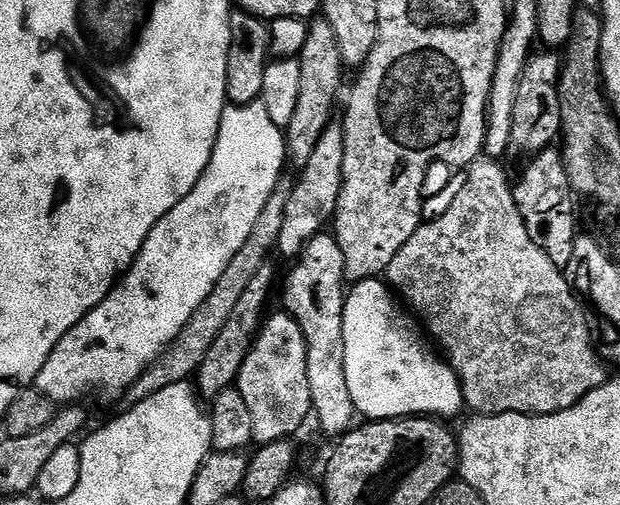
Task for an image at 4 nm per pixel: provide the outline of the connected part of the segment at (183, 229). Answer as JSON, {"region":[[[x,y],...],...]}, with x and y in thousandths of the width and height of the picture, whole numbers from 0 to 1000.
{"region":[[[421,202],[366,210],[352,242],[345,301],[339,305],[335,327],[310,382],[292,394],[248,448],[226,501],[216,511],[216,523],[189,554],[184,574],[168,598],[144,616],[89,683],[77,715],[71,719],[71,731],[60,741],[55,770],[89,802],[118,800],[126,782],[148,772],[177,790],[195,788],[239,721],[255,711],[263,691],[290,659],[290,651],[303,644],[303,628],[310,628],[310,620],[342,578],[374,509],[394,493],[394,477],[400,477],[413,446],[413,430],[419,430],[426,406],[450,372],[455,323],[461,321],[458,259],[432,236],[432,222]]]}

